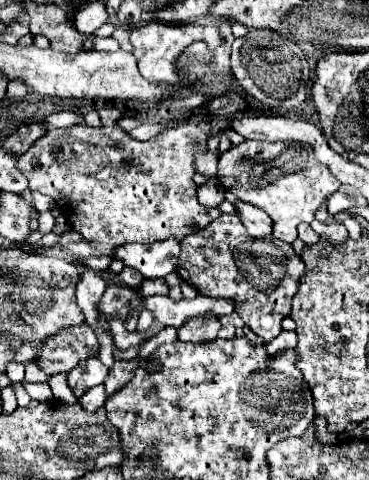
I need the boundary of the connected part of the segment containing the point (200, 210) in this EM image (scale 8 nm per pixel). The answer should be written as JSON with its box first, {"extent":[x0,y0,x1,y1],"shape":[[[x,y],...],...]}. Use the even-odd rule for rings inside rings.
{"extent":[19,122,211,259],"shape":[[[195,122],[167,128],[157,138],[151,138],[147,142],[131,138],[121,128],[91,128],[83,124],[73,128],[49,130],[47,136],[39,138],[25,154],[19,156],[19,170],[27,176],[29,190],[39,190],[41,194],[53,198],[55,204],[61,206],[61,212],[67,216],[73,230],[81,232],[85,240],[89,240],[89,244],[83,244],[89,254],[72,255],[81,259],[101,255],[111,257],[111,248],[127,242],[151,244],[167,238],[175,238],[181,242],[181,238],[211,224],[207,208],[197,200],[197,184],[193,182],[193,176],[197,172],[195,148],[203,154],[209,152],[207,132]],[[63,200],[67,200],[69,204],[63,206]]]}

